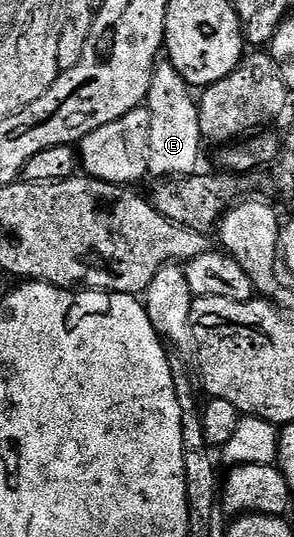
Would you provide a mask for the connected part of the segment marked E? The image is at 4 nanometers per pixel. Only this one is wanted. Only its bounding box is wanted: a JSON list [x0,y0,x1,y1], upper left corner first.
[145,61,204,178]

